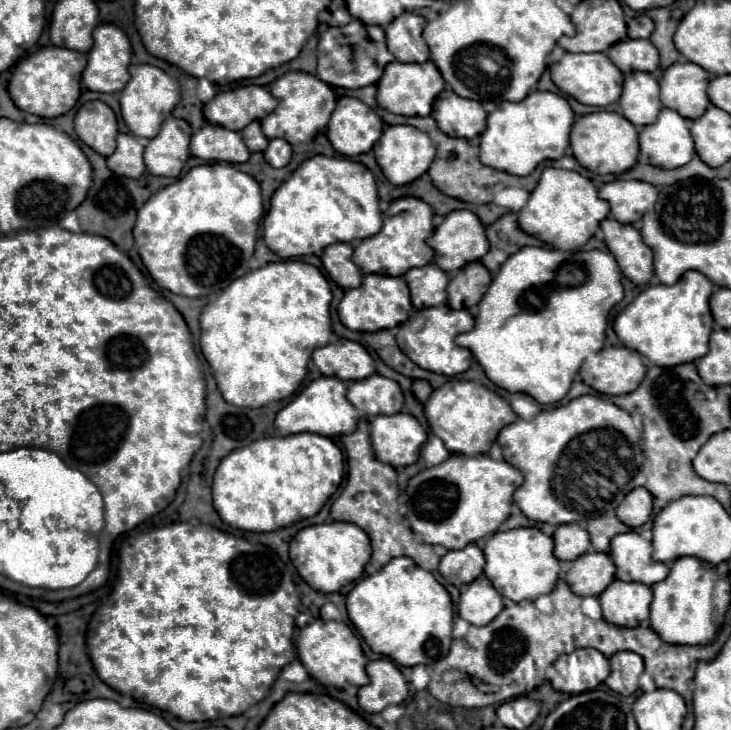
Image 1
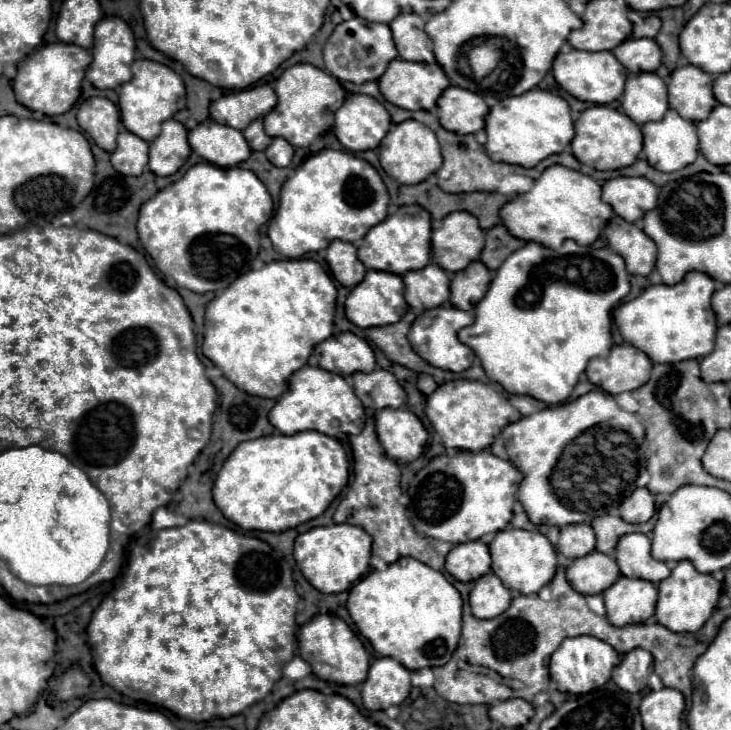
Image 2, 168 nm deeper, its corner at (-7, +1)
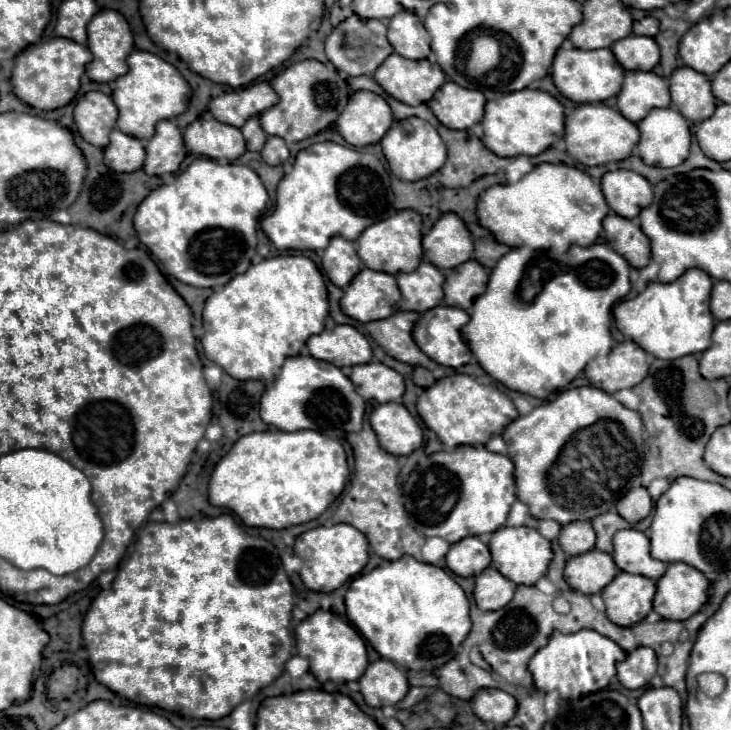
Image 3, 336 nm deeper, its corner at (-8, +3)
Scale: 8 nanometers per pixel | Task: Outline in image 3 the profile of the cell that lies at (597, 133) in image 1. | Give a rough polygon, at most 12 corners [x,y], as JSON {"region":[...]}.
{"region":[[604,103],[578,105],[564,141],[582,165],[630,157],[636,125]]}

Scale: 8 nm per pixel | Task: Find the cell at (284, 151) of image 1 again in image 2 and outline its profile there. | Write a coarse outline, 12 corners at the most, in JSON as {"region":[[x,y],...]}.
{"region":[[275,137],[265,155],[275,167],[287,167],[293,147],[283,137]]}

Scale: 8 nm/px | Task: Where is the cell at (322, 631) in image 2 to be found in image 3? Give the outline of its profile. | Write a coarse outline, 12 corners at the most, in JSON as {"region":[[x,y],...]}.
{"region":[[318,609],[296,625],[298,655],[320,683],[364,675],[364,639]]}

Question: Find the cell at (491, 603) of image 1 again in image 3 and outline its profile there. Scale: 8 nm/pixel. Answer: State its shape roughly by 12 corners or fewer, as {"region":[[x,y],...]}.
{"region":[[494,567],[476,577],[474,601],[498,611],[512,601],[516,583]]}

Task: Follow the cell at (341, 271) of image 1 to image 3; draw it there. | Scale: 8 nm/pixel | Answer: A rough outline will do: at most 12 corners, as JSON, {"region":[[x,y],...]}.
{"region":[[334,237],[324,271],[342,289],[362,269],[354,243]]}

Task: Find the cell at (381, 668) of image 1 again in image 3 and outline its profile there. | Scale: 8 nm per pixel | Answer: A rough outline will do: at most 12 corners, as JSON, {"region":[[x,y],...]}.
{"region":[[388,659],[368,665],[360,691],[370,707],[396,705],[410,689]]}

